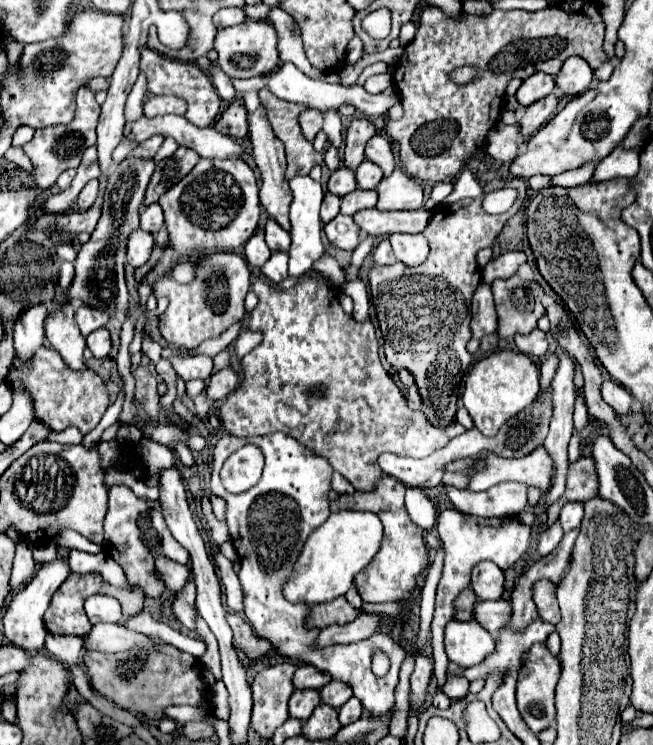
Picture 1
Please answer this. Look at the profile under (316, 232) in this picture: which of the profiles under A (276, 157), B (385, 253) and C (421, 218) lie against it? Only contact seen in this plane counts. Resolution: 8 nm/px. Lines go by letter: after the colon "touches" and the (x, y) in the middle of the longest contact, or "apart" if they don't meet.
A: touches (289, 205)
B: apart
C: apart

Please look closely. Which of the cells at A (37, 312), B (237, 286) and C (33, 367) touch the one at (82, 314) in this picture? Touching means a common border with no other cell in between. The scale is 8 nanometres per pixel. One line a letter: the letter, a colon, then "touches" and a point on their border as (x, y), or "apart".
A: apart
B: apart
C: apart

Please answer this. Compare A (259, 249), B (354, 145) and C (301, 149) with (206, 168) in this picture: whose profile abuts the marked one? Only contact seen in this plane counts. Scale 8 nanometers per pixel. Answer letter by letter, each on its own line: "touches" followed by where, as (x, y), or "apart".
A: touches (248, 239)
B: apart
C: apart

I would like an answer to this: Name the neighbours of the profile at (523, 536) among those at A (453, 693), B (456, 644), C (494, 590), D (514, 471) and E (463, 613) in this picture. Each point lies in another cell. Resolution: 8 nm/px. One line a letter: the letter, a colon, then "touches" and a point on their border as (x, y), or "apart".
A: touches (444, 683)
B: touches (443, 640)
C: touches (479, 562)
D: apart
E: touches (455, 598)

